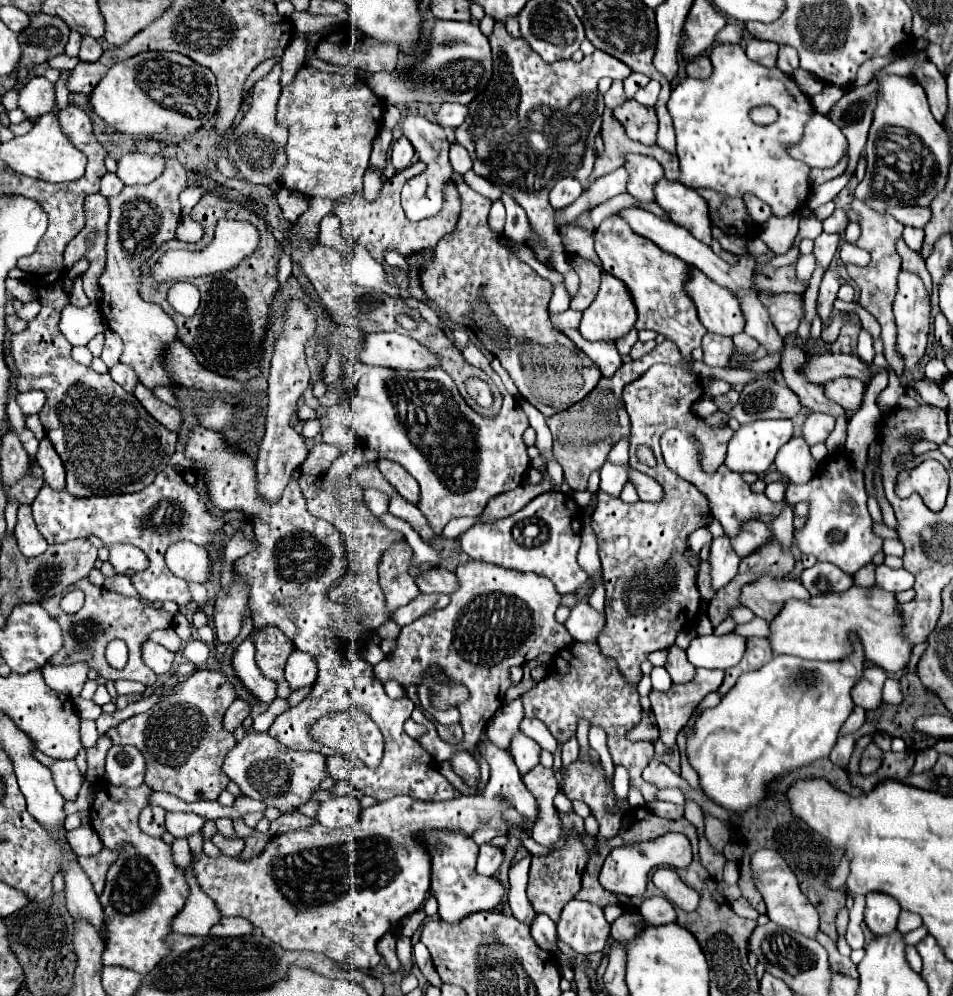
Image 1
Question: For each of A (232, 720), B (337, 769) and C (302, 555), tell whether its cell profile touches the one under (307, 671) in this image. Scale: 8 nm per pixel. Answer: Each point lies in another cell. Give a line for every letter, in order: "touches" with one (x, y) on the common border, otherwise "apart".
A: apart
B: apart
C: touches (315, 662)

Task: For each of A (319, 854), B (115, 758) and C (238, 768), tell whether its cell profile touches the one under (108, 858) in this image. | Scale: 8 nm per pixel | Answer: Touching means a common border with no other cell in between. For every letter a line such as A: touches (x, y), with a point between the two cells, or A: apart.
A: apart
B: apart
C: apart

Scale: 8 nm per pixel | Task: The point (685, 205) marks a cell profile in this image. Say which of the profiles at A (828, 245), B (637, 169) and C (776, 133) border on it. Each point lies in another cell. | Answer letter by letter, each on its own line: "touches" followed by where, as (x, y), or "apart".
A: apart
B: touches (654, 187)
C: touches (685, 185)

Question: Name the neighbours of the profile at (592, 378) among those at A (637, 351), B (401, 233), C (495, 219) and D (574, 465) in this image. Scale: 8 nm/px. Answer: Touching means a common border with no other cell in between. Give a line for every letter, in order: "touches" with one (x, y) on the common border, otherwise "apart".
A: apart
B: touches (458, 216)
C: touches (489, 225)
D: touches (577, 402)

